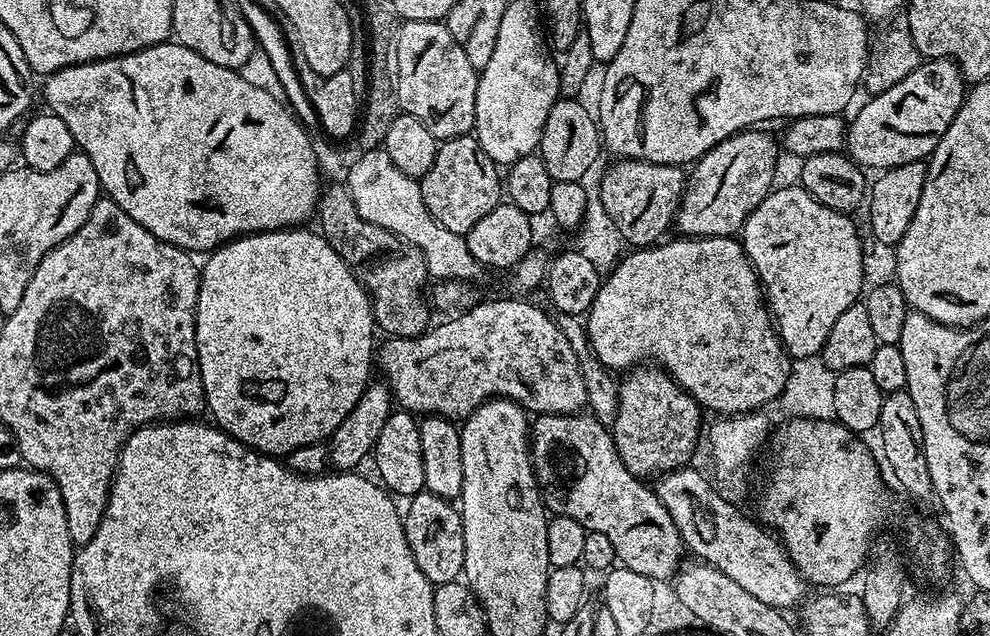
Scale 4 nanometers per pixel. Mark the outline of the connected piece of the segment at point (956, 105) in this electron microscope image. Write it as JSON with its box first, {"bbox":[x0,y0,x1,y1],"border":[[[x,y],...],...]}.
{"bbox":[846,59,966,170],"border":[[[925,59],[897,85],[891,86],[884,93],[865,99],[865,104],[857,110],[856,117],[850,120],[846,128],[847,155],[865,170],[883,170],[915,160],[927,161],[938,146],[942,134],[946,134],[950,122],[954,122],[958,110],[964,105],[965,95],[966,81],[960,72],[959,64],[952,60]]]}

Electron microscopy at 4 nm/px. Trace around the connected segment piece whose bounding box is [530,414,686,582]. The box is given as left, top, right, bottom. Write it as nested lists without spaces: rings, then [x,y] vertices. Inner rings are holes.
[[[573,414],[571,416],[537,415],[530,424],[530,455],[532,473],[536,475],[536,484],[540,487],[540,498],[544,507],[552,516],[574,518],[587,532],[606,534],[614,545],[614,554],[623,567],[634,570],[654,582],[671,581],[682,567],[680,559],[686,556],[684,542],[680,537],[670,510],[662,506],[655,491],[648,488],[643,479],[637,478],[626,470],[622,458],[612,441],[611,431],[591,414]]]

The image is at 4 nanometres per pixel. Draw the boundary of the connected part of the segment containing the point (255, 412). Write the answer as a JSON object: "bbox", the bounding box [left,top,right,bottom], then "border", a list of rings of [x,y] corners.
{"bbox":[196,226,377,458],"border":[[[308,226],[294,228],[279,228],[273,232],[251,232],[248,236],[239,236],[221,244],[200,268],[200,289],[196,303],[196,349],[200,363],[200,377],[204,387],[204,402],[207,411],[212,411],[211,419],[215,427],[221,428],[228,435],[242,442],[255,452],[277,458],[287,457],[288,453],[302,446],[319,444],[342,426],[342,418],[354,410],[354,406],[362,398],[364,388],[370,383],[368,376],[374,372],[374,344],[372,348],[372,332],[377,331],[376,319],[372,313],[372,297],[367,288],[360,282],[354,269],[340,257],[338,250],[326,242],[319,231],[311,232]]]}

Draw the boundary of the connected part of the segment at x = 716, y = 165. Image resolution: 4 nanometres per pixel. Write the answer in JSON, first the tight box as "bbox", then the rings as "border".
{"bbox":[674,130,778,238],"border":[[[745,130],[743,132],[737,132],[735,136],[726,138],[718,146],[714,146],[703,158],[697,160],[695,164],[691,165],[690,171],[686,176],[686,191],[682,202],[680,203],[680,209],[676,211],[676,219],[674,221],[674,228],[681,237],[695,238],[697,236],[731,236],[735,237],[737,233],[741,231],[746,222],[746,218],[750,218],[750,214],[756,209],[765,198],[767,198],[769,192],[773,191],[774,183],[772,179],[776,176],[776,148],[778,152],[778,140],[772,136],[767,136],[766,133],[760,132],[764,130]]]}

